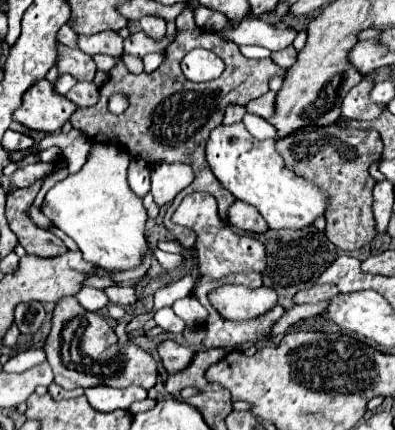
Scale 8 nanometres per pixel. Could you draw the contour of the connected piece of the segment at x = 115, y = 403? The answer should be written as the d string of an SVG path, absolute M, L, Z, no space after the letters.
M104 385L96 389L86 389L86 399L100 413L110 413L116 409L128 411L134 401L146 399L146 389L140 385L132 385L126 389L114 389L114 387Z

